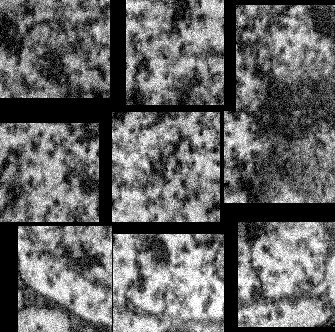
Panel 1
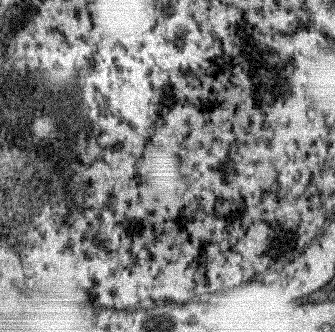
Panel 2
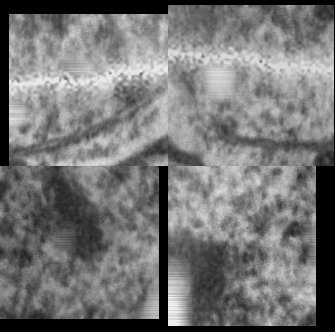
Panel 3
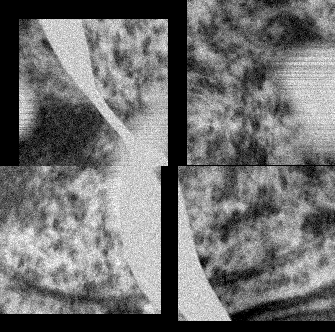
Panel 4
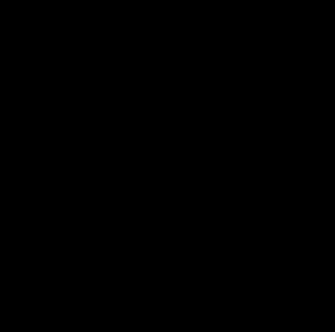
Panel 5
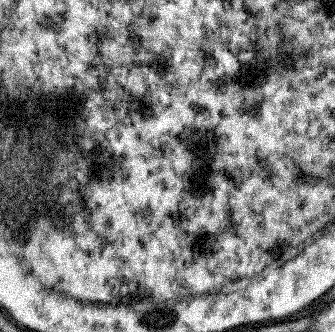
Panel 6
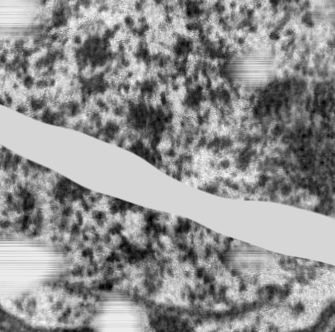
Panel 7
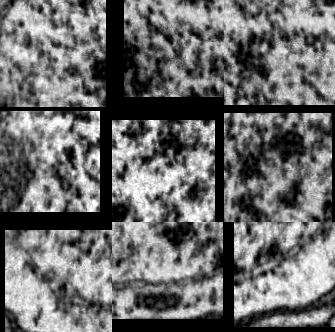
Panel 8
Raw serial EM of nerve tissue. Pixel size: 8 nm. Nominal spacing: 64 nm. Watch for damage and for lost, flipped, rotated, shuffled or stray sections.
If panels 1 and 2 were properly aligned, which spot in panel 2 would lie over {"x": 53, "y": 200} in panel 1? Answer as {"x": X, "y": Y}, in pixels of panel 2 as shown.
{"x": 268, "y": 188}

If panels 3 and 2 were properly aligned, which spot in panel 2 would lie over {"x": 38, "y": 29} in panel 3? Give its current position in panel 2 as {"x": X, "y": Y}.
{"x": 204, "y": 180}

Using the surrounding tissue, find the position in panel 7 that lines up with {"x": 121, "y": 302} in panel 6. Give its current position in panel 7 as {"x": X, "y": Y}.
{"x": 207, "y": 315}

